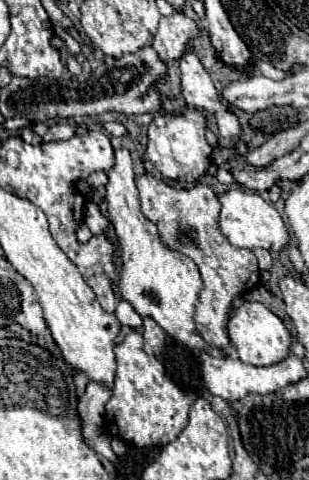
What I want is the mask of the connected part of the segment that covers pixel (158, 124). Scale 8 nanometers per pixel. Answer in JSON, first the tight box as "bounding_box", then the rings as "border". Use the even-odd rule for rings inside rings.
{"bounding_box":[145,110,213,184],"border":[[[185,110],[183,114],[157,116],[151,120],[147,130],[149,140],[145,156],[169,180],[187,184],[199,182],[211,164],[211,152],[213,152],[213,148],[205,140],[205,130],[207,130],[207,118],[203,110]]]}

